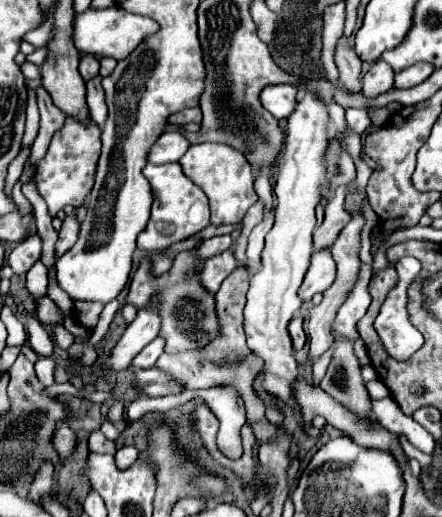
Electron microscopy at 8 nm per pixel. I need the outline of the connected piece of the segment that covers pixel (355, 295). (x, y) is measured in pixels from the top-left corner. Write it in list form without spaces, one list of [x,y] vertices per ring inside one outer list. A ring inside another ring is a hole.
[[[362,263],[360,279],[354,285],[354,289],[350,291],[344,305],[340,307],[338,315],[336,315],[336,321],[334,321],[334,327],[332,327],[334,337],[344,337],[344,339],[348,339],[352,343],[356,339],[360,339],[356,323],[358,323],[358,319],[362,319],[362,315],[366,315],[366,309],[370,305],[370,293],[368,293],[370,275],[372,275],[372,267]]]

